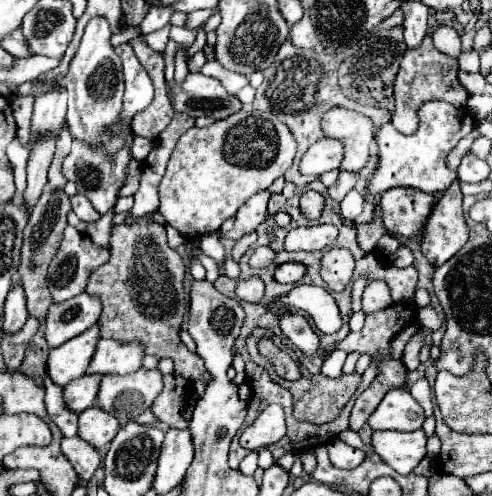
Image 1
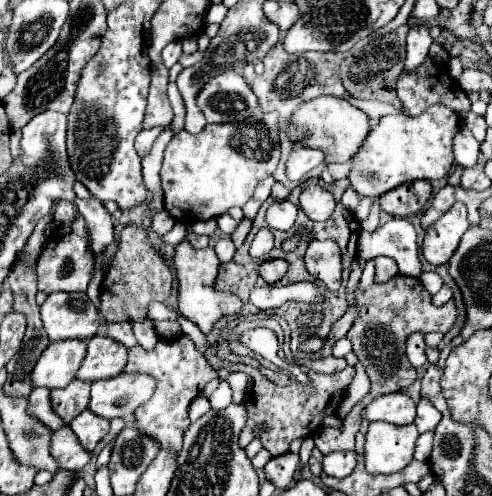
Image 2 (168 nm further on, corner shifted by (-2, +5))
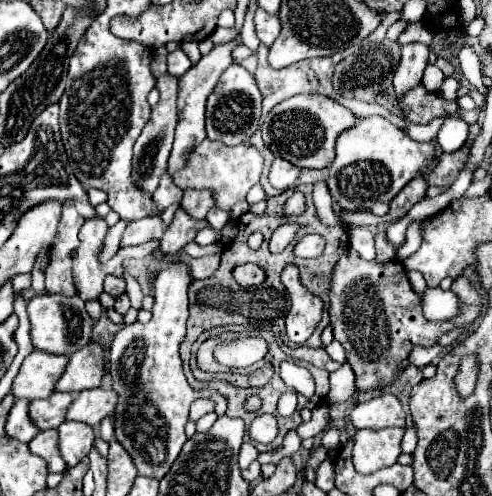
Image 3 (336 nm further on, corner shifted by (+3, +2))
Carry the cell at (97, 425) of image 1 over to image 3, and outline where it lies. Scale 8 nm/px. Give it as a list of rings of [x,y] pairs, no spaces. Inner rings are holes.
[[[73,420],[63,422],[59,426],[59,448],[69,468],[79,464],[79,460],[91,452],[93,444],[95,444],[95,428]]]

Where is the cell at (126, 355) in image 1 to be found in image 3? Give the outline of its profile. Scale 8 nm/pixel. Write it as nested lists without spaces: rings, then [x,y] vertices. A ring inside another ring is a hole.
[[[89,342],[85,348],[71,356],[63,378],[57,382],[57,392],[83,392],[87,388],[101,386],[105,376],[105,350],[97,342]]]

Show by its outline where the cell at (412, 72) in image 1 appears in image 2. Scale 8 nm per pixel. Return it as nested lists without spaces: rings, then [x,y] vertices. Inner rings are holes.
[[[430,57],[418,71],[402,73],[398,77],[398,99],[402,101],[402,111],[406,115],[420,115],[430,105],[446,105],[452,111],[468,111],[470,99],[462,89],[454,85],[446,73],[446,65],[436,65]],[[434,79],[434,81],[428,81]]]

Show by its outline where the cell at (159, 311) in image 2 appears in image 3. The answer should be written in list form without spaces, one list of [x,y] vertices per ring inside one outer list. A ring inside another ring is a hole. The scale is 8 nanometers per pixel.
[[[123,270],[123,280],[127,282],[127,296],[129,296],[129,300],[131,300],[131,306],[133,306],[133,308],[137,308],[137,310],[141,310],[143,292],[141,292],[139,282],[137,282],[137,280],[127,272],[127,270]]]

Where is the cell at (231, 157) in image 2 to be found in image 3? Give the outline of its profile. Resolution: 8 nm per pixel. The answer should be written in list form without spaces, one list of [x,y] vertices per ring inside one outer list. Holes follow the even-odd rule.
[[[205,138],[185,162],[185,168],[173,172],[173,184],[181,190],[211,190],[215,206],[221,210],[231,210],[237,202],[245,200],[251,186],[259,184],[263,170],[263,156],[251,144],[225,146],[219,140]]]

